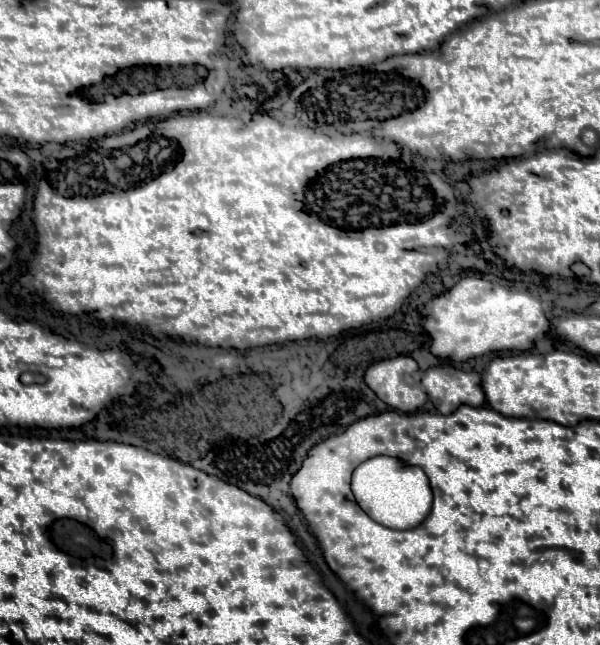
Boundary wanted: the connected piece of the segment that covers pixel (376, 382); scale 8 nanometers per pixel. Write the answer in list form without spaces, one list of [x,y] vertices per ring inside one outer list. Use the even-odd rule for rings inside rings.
[[[405,355],[373,363],[365,371],[365,383],[383,403],[403,413],[413,413],[427,401],[421,389],[421,371],[417,363]]]

